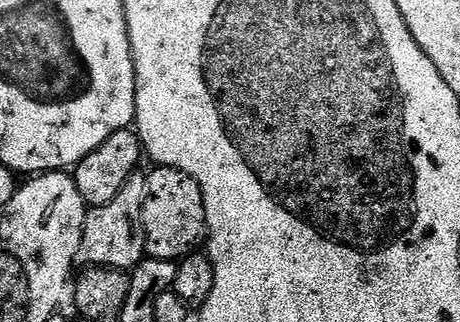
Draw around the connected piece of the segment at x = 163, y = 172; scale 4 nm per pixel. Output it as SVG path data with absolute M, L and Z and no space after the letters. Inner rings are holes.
M171 167L153 168L154 172L146 175L144 189L144 213L142 228L146 234L146 255L151 259L172 259L181 261L195 250L198 242L203 242L206 230L206 210L200 185L180 173L180 169Z

